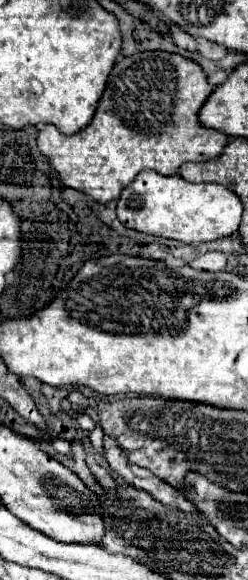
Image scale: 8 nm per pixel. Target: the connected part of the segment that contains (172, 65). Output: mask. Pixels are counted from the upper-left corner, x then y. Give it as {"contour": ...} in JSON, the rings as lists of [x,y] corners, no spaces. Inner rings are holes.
{"contour":[[[148,51],[132,57],[120,57],[108,75],[106,89],[98,101],[92,121],[74,135],[62,135],[54,125],[44,125],[38,133],[36,145],[66,187],[78,189],[98,203],[108,203],[118,199],[124,185],[132,183],[142,169],[152,169],[160,175],[176,175],[178,167],[186,161],[210,161],[222,153],[228,137],[198,123],[198,109],[210,97],[212,89],[214,87],[208,83],[202,67],[182,55]]]}

